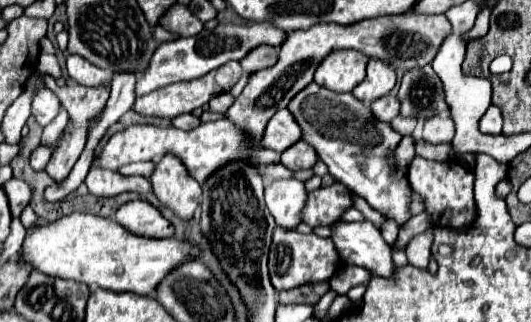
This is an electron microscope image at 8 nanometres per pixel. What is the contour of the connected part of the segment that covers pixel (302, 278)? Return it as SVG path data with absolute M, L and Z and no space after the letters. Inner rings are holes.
M277 226L269 250L269 274L271 284L277 292L289 290L307 282L321 282L335 274L339 268L341 258L337 256L337 250L333 248L333 242L329 238L319 238L315 234L299 234L297 230L287 230Z

